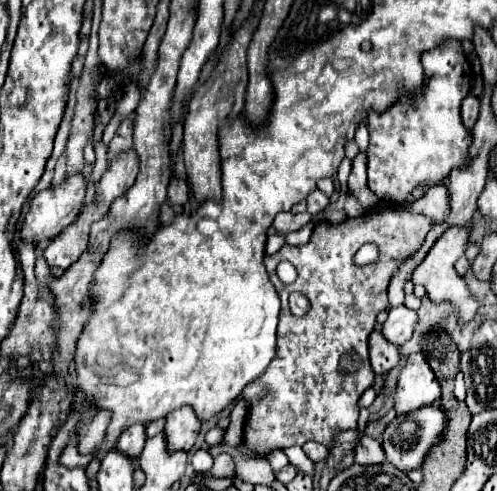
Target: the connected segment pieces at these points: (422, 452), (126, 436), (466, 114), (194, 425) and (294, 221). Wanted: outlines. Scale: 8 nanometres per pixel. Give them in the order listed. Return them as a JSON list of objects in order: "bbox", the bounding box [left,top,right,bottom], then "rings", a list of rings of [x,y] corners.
[{"bbox":[382,404,446,472],"rings":[[[438,404],[418,408],[418,410],[410,412],[408,416],[404,416],[404,414],[396,416],[382,434],[382,448],[386,452],[386,460],[404,472],[408,472],[412,468],[420,468],[430,444],[434,444],[438,434],[442,436],[442,430],[440,430],[442,426],[446,426],[446,416],[442,416],[442,408]]]},{"bbox":[116,424,146,460],"rings":[[[134,424],[134,426],[130,426],[122,432],[122,436],[118,438],[116,450],[126,454],[132,460],[138,460],[138,456],[142,454],[144,442],[146,442],[146,426],[144,424]]]},{"bbox":[462,94,480,130],"rings":[[[468,94],[464,100],[462,100],[462,124],[472,130],[476,120],[478,120],[478,112],[480,112],[480,100],[472,94]]]},{"bbox":[164,406,200,452],"rings":[[[182,406],[174,410],[170,416],[166,416],[166,428],[164,428],[166,450],[168,452],[176,452],[176,450],[188,452],[196,442],[198,430],[200,430],[200,420],[196,420],[192,408]]]},{"bbox":[274,212,312,234],"rings":[[[280,212],[276,214],[274,218],[274,228],[280,232],[280,234],[288,234],[288,232],[294,232],[298,228],[302,228],[304,224],[308,224],[312,220],[312,216],[308,212],[302,212],[302,214],[292,214],[292,212]]]}]

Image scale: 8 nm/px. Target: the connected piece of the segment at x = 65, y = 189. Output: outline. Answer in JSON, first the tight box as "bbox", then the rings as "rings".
{"bbox":[20,172,86,246],"rings":[[[82,172],[72,174],[70,178],[66,178],[62,184],[58,186],[50,186],[46,190],[42,190],[40,194],[36,194],[32,198],[30,210],[22,222],[22,230],[20,230],[20,240],[40,246],[44,242],[50,242],[52,238],[56,238],[58,234],[62,234],[64,228],[68,228],[70,224],[74,224],[74,220],[80,214],[80,206],[84,202],[86,196],[86,180]]]}

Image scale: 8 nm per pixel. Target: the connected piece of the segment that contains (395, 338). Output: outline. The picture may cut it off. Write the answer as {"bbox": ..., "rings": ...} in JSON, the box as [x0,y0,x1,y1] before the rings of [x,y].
{"bbox":[382,306,416,346],"rings":[[[406,306],[390,308],[388,318],[382,324],[382,336],[388,342],[400,346],[412,338],[414,324],[416,324],[416,312],[414,310],[408,310]]]}

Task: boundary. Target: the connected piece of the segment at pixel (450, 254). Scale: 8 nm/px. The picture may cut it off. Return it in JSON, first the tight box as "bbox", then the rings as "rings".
{"bbox":[418,226,478,322],"rings":[[[462,226],[462,228],[450,228],[436,244],[434,248],[430,250],[430,254],[426,256],[426,260],[418,266],[418,284],[422,284],[426,290],[430,290],[430,300],[432,302],[452,302],[458,312],[460,312],[460,320],[462,322],[468,322],[474,318],[476,310],[478,310],[478,300],[470,294],[468,286],[464,284],[464,280],[456,274],[454,270],[454,262],[458,260],[458,256],[464,254],[466,250],[466,244],[468,244],[468,230]]]}

